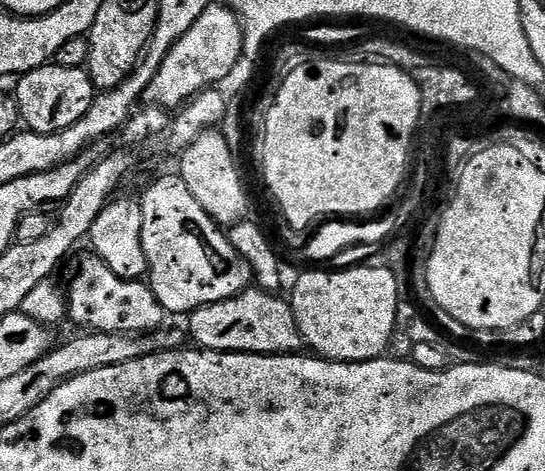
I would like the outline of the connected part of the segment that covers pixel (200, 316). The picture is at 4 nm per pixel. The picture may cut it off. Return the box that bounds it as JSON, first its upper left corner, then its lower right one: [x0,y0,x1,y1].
[187,287,302,355]

